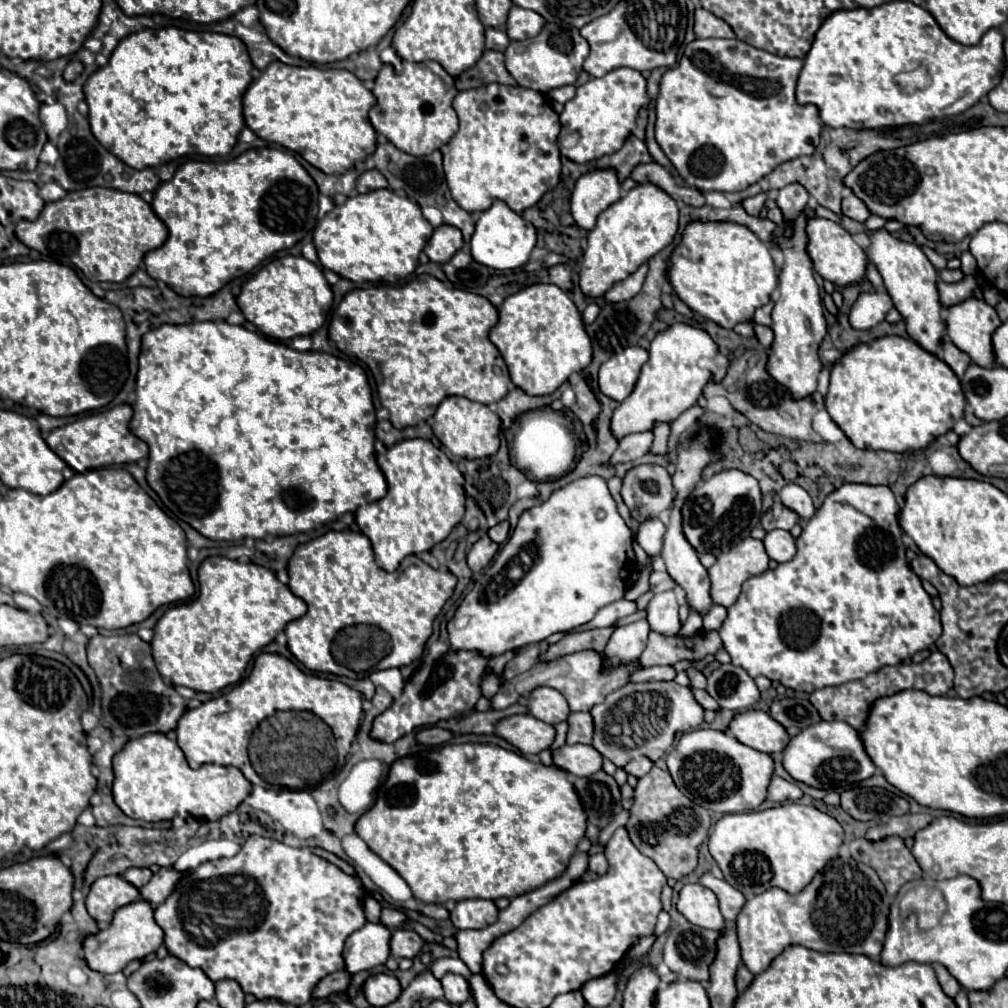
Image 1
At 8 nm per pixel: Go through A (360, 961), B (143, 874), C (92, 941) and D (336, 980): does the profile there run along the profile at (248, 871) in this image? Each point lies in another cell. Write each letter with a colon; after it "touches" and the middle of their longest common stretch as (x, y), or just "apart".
A: touches (345, 943)
B: apart
C: touches (159, 925)
D: touches (323, 978)

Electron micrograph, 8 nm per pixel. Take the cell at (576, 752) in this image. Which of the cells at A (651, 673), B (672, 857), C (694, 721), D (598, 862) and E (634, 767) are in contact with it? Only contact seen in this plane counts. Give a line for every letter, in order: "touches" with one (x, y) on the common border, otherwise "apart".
A: apart
B: apart
C: touches (597, 750)
D: apart
E: apart

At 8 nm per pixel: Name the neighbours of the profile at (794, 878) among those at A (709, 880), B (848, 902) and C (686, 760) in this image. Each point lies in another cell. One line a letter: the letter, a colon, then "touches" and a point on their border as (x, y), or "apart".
A: touches (733, 886)
B: touches (790, 892)
C: touches (742, 812)

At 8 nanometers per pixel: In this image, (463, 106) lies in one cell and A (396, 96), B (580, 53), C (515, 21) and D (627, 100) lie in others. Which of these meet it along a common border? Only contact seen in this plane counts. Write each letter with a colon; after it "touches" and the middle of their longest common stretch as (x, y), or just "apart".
A: touches (457, 118)
B: touches (532, 89)
C: apart
D: touches (558, 135)

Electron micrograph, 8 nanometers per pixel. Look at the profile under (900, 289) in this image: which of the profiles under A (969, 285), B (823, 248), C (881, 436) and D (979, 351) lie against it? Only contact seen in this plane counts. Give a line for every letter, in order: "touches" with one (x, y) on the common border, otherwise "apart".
A: touches (938, 296)
B: touches (868, 256)
C: touches (922, 346)
D: touches (944, 323)

